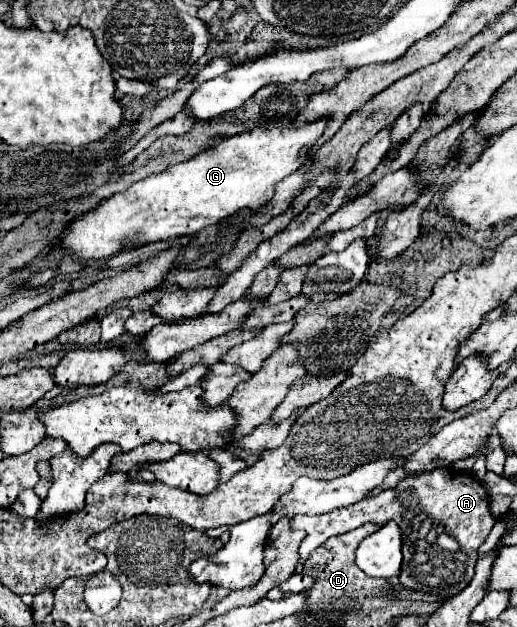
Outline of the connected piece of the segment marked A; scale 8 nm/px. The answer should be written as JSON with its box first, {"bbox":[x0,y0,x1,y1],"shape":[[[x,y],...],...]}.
{"bbox":[291,468,495,598],"shape":[[[441,468],[431,474],[405,478],[395,488],[383,490],[375,498],[363,498],[353,506],[331,510],[327,514],[293,518],[291,528],[307,532],[299,548],[295,574],[303,572],[309,554],[327,538],[359,528],[367,522],[385,526],[385,522],[391,520],[401,528],[403,538],[403,566],[399,584],[409,590],[437,594],[441,598],[451,598],[469,586],[475,574],[477,550],[487,540],[495,524],[495,518],[489,512],[489,494],[483,484],[471,472]]]}

